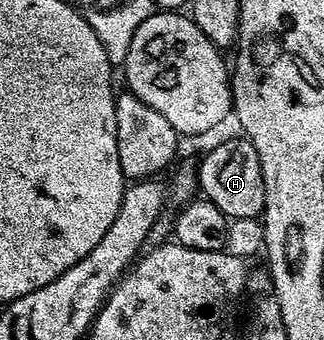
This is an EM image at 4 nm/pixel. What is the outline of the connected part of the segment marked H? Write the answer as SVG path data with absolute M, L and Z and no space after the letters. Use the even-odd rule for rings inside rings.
M238 137L239 139L227 139L224 143L219 143L207 156L203 159L203 167L198 172L201 184L202 198L213 201L213 205L217 205L217 209L221 209L221 213L225 213L228 220L240 219L241 217L260 218L265 205L265 181L261 173L261 161L257 157L257 149L247 140L246 137Z

